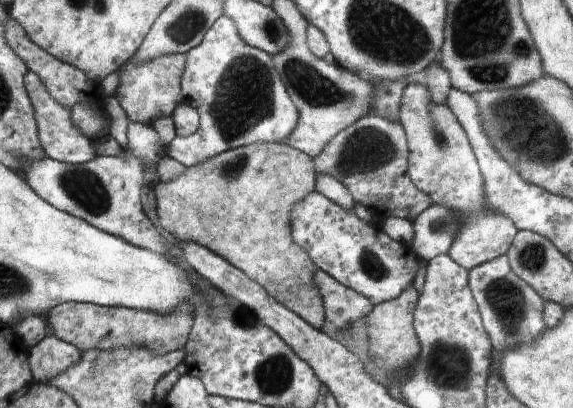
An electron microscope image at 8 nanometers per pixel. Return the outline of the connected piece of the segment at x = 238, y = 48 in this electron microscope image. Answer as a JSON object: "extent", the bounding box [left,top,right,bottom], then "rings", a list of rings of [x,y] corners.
{"extent":[169,16,299,168],"rings":[[[220,16],[206,31],[202,42],[185,55],[187,64],[182,76],[182,102],[198,111],[199,127],[193,135],[176,136],[169,142],[170,158],[189,168],[230,149],[254,143],[282,142],[294,132],[299,122],[299,110],[274,70],[273,56],[246,44],[230,16]]]}

